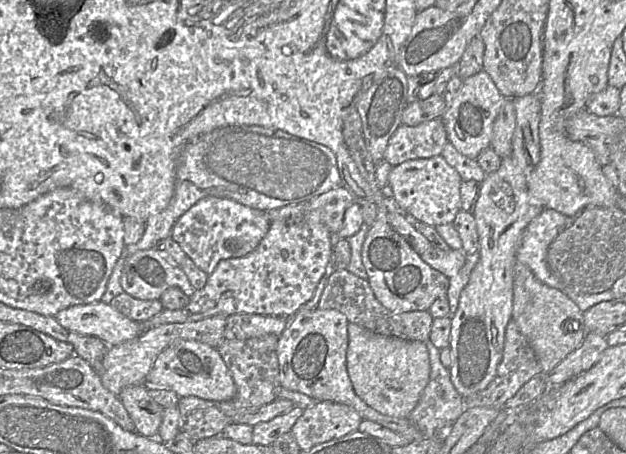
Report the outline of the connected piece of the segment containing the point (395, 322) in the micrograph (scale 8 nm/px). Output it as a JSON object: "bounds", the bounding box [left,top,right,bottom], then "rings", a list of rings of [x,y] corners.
{"bounds":[317,269,434,342],"rings":[[[347,269],[332,271],[317,308],[337,310],[347,317],[349,323],[355,323],[380,335],[422,342],[429,339],[434,320],[428,310],[403,313],[388,310],[377,300],[367,279],[362,279]]]}

